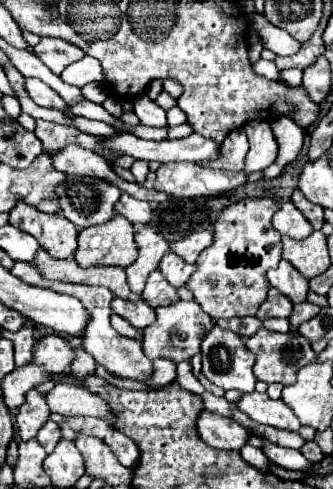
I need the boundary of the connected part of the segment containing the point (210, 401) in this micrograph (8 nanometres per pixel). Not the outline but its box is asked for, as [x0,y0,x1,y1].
[201,393,233,419]

